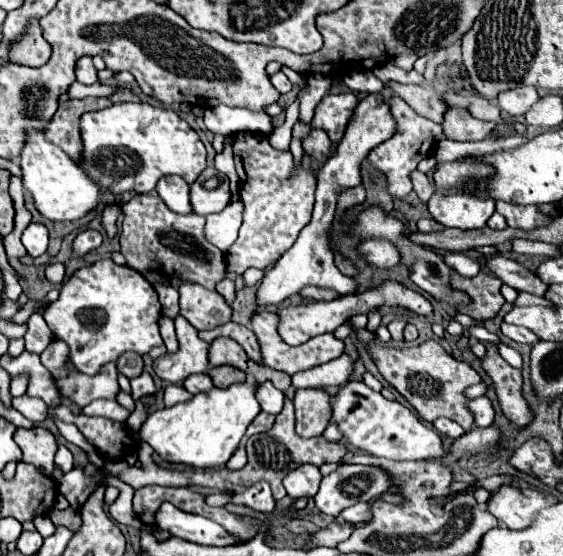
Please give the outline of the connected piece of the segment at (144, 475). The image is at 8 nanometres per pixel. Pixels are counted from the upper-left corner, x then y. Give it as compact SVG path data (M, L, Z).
M285 398L285 406L283 412L275 418L275 424L271 426L269 432L263 434L255 434L247 440L247 456L249 462L245 468L241 470L227 470L227 468L219 468L219 470L207 470L207 472L191 472L191 470L183 470L183 472L171 472L171 470L163 470L159 468L153 460L151 460L151 452L153 448L149 444L142 442L137 449L138 460L141 466L129 466L125 458L117 461L105 460L105 467L115 476L119 476L123 482L131 484L135 490L147 484L159 484L159 486L201 486L201 488L209 488L209 490L219 490L219 492L243 492L245 488L253 486L259 480L265 480L271 490L273 490L273 498L281 500L287 496L285 488L283 488L283 476L287 476L289 472L293 472L295 468L303 466L303 464L313 464L313 466L321 466L325 462L341 462L347 448L343 444L333 444L327 442L323 436L315 436L315 438L301 438L295 432L295 416L293 416L293 402L289 398Z

